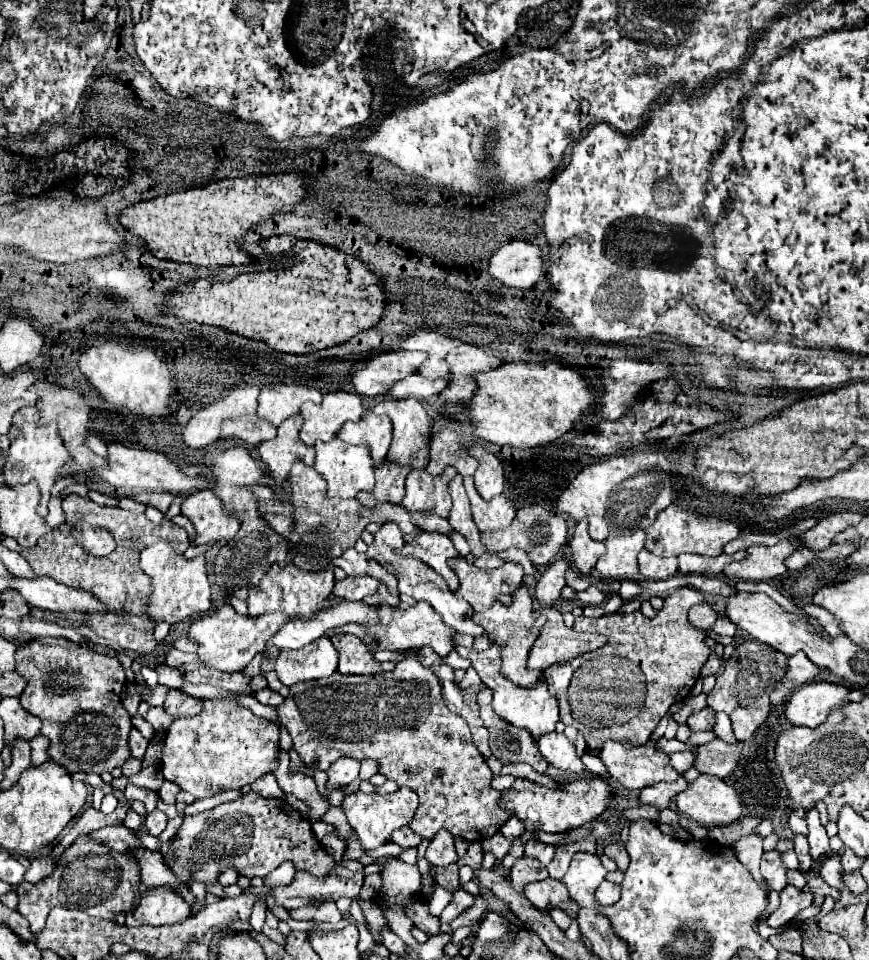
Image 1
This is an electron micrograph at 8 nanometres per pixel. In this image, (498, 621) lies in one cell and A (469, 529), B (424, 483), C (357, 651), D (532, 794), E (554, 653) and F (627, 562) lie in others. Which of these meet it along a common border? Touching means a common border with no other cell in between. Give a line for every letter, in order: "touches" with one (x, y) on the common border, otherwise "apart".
A: apart
B: apart
C: apart
D: apart
E: touches (530, 648)
F: apart

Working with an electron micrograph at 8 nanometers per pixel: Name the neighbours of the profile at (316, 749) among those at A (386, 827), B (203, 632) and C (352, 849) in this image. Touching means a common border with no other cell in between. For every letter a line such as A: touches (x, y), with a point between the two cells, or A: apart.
A: touches (418, 801)
B: apart
C: apart

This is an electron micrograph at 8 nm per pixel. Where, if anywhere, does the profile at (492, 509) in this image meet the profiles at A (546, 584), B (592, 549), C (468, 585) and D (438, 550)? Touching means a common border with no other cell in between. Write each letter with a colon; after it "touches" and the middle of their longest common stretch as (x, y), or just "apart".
A: apart
B: apart
C: apart
D: apart

